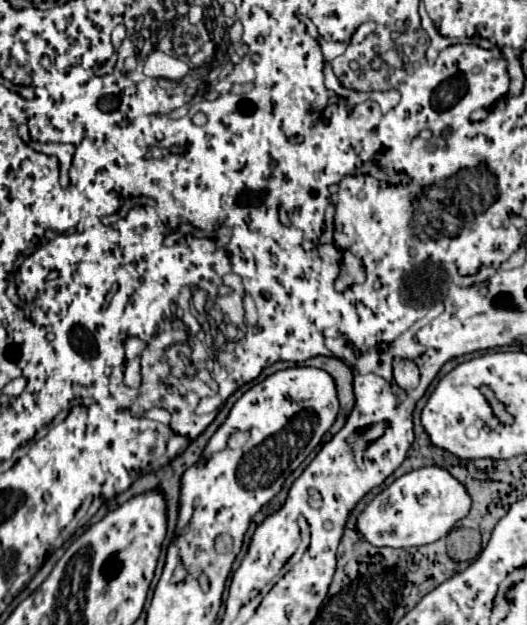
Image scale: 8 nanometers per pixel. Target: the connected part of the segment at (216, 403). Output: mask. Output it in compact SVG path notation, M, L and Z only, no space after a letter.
M218 395L216 397L207 397L200 401L195 410L195 413L202 415L211 412L218 412L222 405L223 401Z

